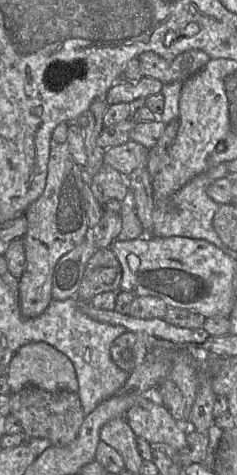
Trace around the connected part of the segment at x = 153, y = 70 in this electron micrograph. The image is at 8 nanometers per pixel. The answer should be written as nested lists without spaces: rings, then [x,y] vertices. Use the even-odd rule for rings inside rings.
[[[188,50],[177,55],[172,61],[151,51],[143,52],[137,59],[143,76],[166,84],[184,82],[201,71],[211,58],[201,50]]]

